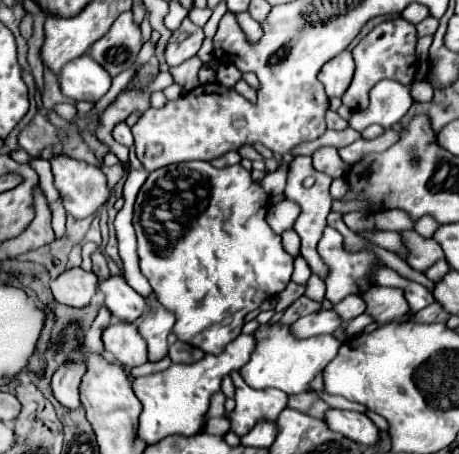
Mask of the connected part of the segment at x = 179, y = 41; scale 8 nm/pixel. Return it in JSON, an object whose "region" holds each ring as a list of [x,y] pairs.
{"region":[[[185,17],[167,41],[167,47],[165,47],[167,65],[175,67],[175,65],[181,65],[183,61],[195,57],[197,51],[201,49],[201,41],[203,41],[203,29],[193,25],[191,19]]]}

